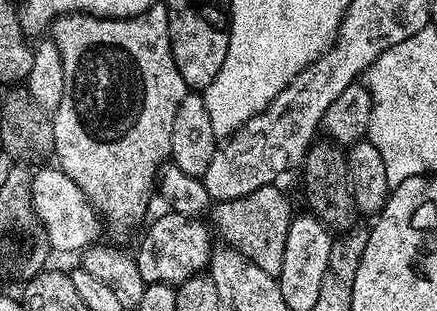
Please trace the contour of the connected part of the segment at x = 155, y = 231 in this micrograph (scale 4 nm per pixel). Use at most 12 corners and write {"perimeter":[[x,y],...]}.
{"perimeter":[[167,211],[146,226],[137,271],[178,287],[210,266],[211,233]]}

